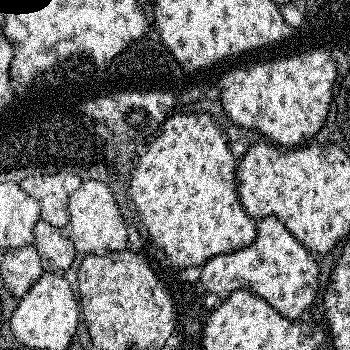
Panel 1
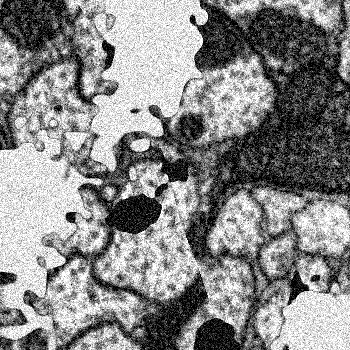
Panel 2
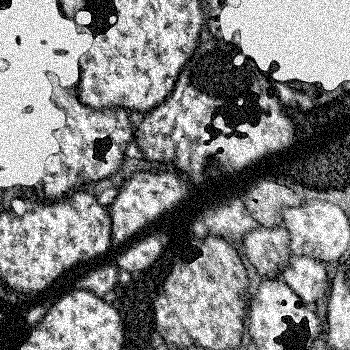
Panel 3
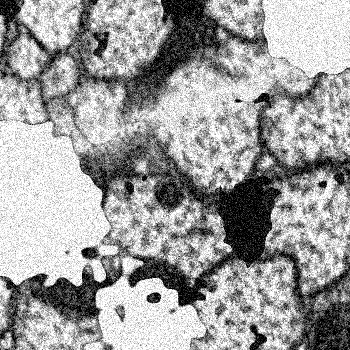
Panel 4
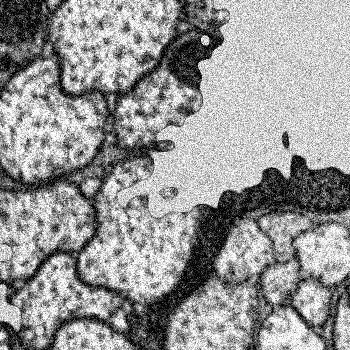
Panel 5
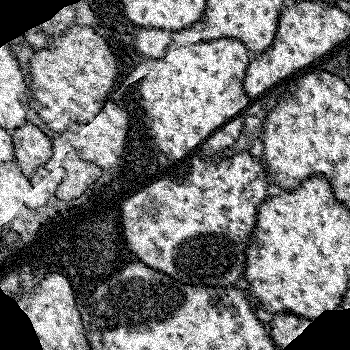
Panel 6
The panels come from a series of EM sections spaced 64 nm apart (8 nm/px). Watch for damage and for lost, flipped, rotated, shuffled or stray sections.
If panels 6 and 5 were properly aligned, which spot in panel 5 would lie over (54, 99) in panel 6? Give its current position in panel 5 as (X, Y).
(235, 317)

